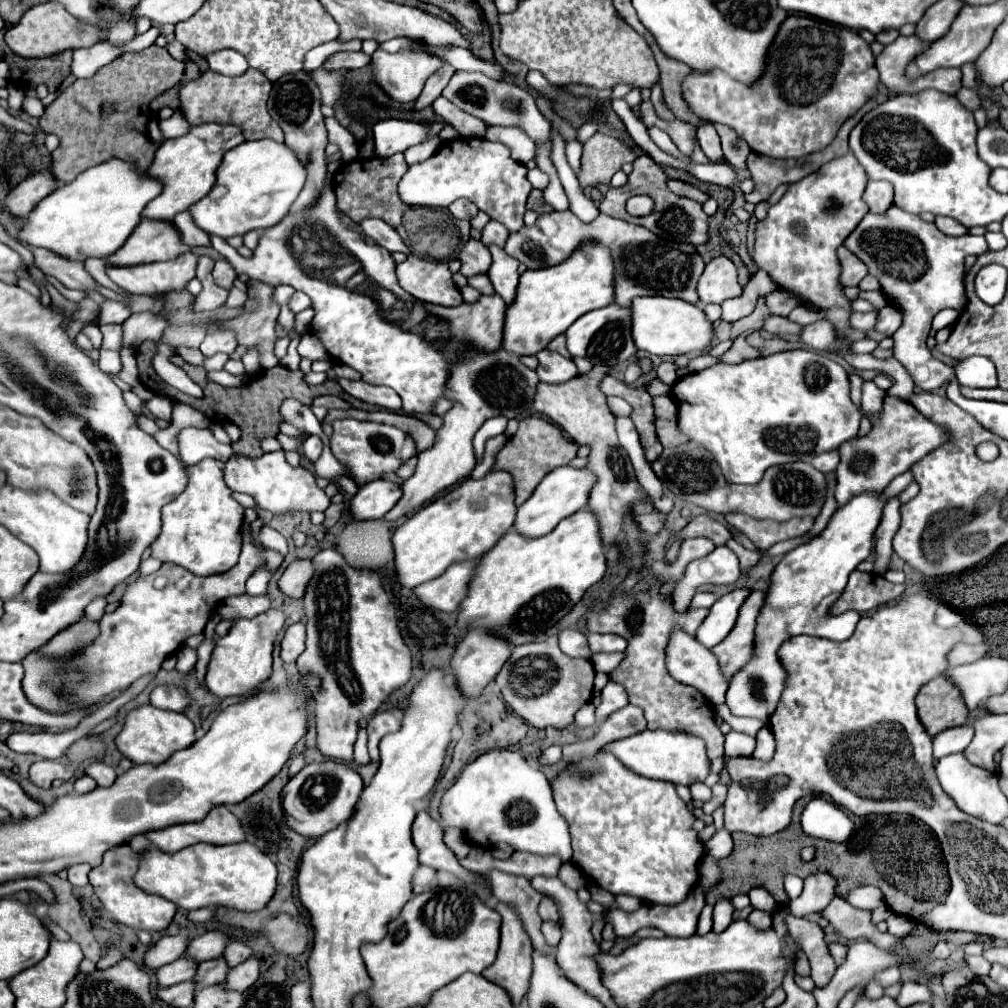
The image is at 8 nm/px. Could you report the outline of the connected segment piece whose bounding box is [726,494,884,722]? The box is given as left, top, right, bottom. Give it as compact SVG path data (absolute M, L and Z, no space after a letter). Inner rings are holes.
M880 494L854 496L846 506L834 512L828 526L816 538L784 554L774 568L766 590L768 598L764 598L764 610L760 610L760 618L756 618L756 654L732 676L726 692L726 704L734 716L758 718L762 722L770 720L786 686L778 648L788 638L806 634L840 642L852 636L854 628L846 628L846 620L830 616L828 610L840 598L848 574L870 556L874 548L872 536L880 522L882 506Z

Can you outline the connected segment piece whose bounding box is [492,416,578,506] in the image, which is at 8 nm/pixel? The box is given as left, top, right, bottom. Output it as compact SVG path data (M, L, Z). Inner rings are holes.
M530 416L530 418L520 420L518 432L514 436L510 436L508 442L504 444L504 448L496 454L496 462L494 462L492 470L504 470L504 472L512 474L516 506L520 506L526 498L530 498L530 494L538 486L538 482L550 470L554 470L558 466L566 466L576 456L576 450L578 450L578 446L574 442L568 442L562 436L560 428L556 428L552 422L548 422L546 418Z

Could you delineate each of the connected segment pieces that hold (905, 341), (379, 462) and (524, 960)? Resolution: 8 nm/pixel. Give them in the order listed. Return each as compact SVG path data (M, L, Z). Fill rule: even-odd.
M892 206L886 214L866 214L864 220L852 230L852 234L844 240L844 246L852 250L866 266L868 272L880 282L882 294L886 300L902 312L902 326L894 332L894 358L904 364L904 368L914 378L914 384L926 392L932 392L942 386L942 382L954 380L954 368L946 366L944 362L936 360L932 352L926 348L926 338L932 328L932 318L942 309L951 308L962 310L966 306L964 296L964 258L966 256L980 256L988 250L988 244L984 236L946 236L942 234L934 224L928 224L920 220L914 214L908 214L900 210L898 206Z
M354 418L336 420L332 424L334 434L330 438L330 448L348 470L352 470L352 480L362 486L372 480L382 478L388 472L396 472L404 462L408 462L412 456L418 454L416 444L408 434L404 434L400 428L388 426L388 424L374 424L374 422L360 422Z
M498 904L496 906L496 912L502 916L502 928L500 928L500 950L498 950L498 958L496 962L486 968L482 972L484 978L488 978L490 982L498 984L500 988L504 988L508 992L508 996L512 998L512 1004L518 1006L520 1000L524 998L526 990L528 990L528 980L530 980L530 974L532 974L532 942L528 938L528 934L524 932L522 928L522 922L520 918L514 914L514 910L506 904ZM524 976L526 976L526 986L524 986Z

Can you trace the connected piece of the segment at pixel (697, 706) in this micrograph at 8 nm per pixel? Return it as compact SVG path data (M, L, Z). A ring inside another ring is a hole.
M660 586L656 588L650 588L648 592L642 592L634 598L626 598L626 594L614 594L610 598L610 604L606 606L606 610L602 610L600 614L590 614L588 616L588 628L592 632L598 632L598 634L620 634L626 642L628 642L628 648L624 652L624 658L622 662L618 664L618 668L614 672L610 672L610 680L616 682L616 684L622 684L628 692L628 700L630 704L634 706L640 706L644 710L644 718L648 722L648 730L672 730L672 732L690 732L690 734L696 734L700 736L704 742L706 742L706 754L710 760L714 758L720 758L724 756L724 734L714 726L714 706L704 698L702 692L698 692L696 688L692 686L684 686L684 684L678 684L668 672L666 672L666 666L664 666L664 648L668 644L668 634L674 626L680 626L684 628L688 634L694 636L696 628L700 626L700 622L706 618L708 610L706 608L696 608L696 610L686 610L684 614L676 614L672 610L672 602L664 602L660 598Z

